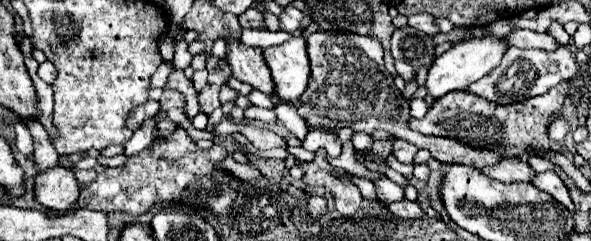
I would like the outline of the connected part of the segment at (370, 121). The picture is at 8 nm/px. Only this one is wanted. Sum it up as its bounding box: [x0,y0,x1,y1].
[298,32,502,166]

